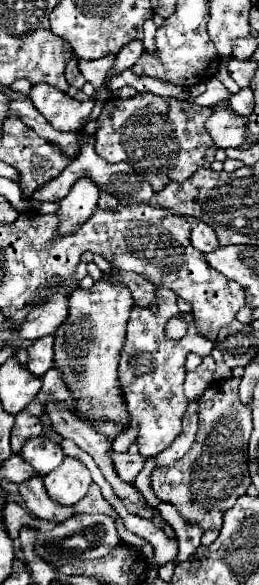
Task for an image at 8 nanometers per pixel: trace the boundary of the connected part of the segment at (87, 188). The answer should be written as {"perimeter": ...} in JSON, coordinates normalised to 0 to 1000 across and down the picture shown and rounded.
{"perimeter":[[[351,303],[297,306],[266,333],[220,344],[228,347],[220,402],[282,398],[328,378],[344,378],[344,371],[375,357],[375,340],[382,340],[382,320],[359,316],[359,306]]]}

